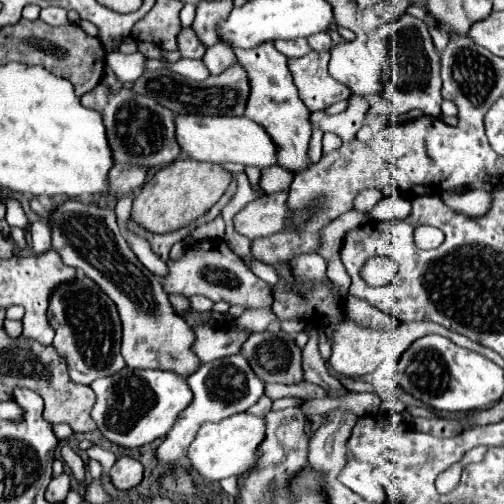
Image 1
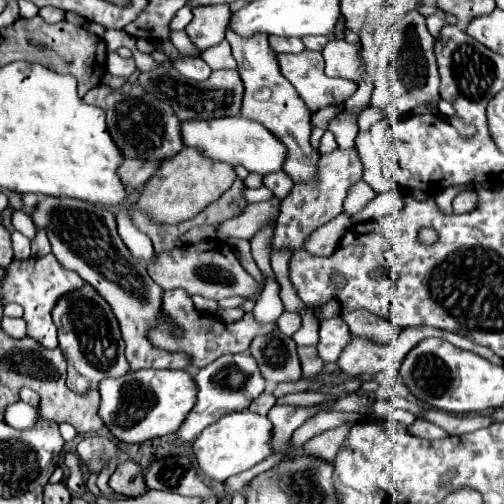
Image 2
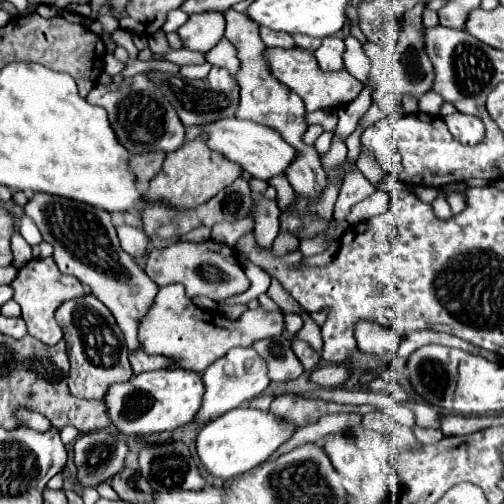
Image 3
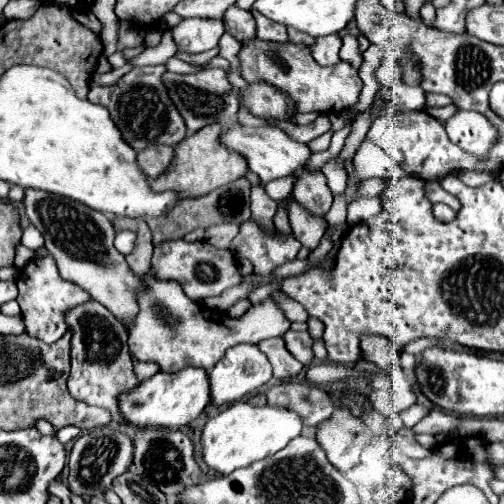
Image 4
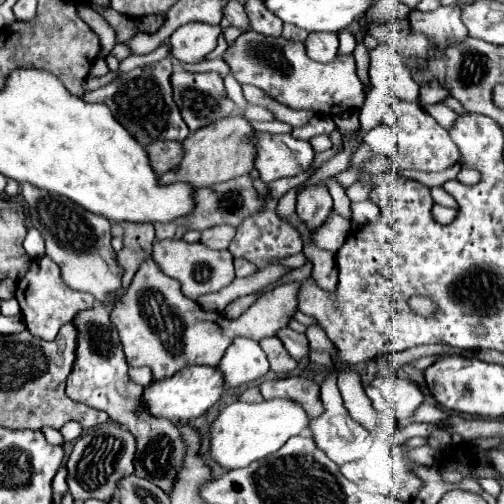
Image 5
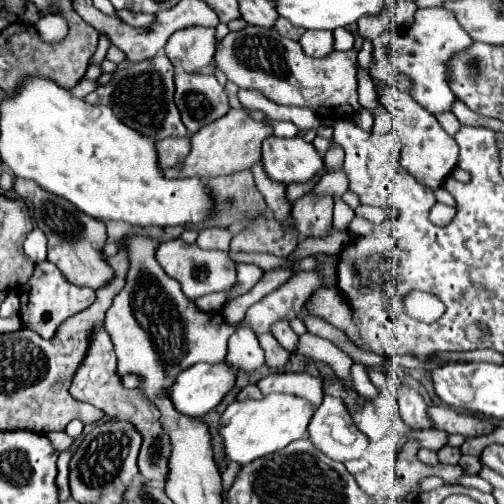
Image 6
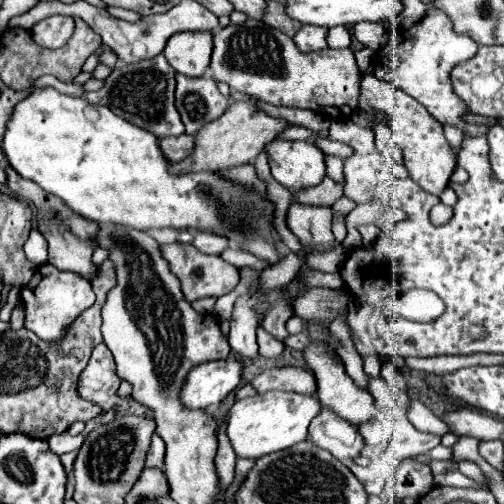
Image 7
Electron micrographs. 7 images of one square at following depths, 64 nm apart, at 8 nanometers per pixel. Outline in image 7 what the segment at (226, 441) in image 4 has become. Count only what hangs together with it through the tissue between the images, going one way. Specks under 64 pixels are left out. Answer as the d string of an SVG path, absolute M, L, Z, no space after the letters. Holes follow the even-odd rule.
M280 390L256 394L252 398L236 400L230 408L228 438L236 450L236 456L260 458L290 448L292 444L304 442L308 438L308 426L316 414L320 414L320 402L314 396Z

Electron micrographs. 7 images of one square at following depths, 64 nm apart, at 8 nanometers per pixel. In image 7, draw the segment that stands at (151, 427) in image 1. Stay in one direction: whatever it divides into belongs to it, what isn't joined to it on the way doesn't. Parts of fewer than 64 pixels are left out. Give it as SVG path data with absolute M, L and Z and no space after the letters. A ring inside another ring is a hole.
M234 356L204 362L190 370L180 400L192 410L204 410L210 404L220 404L240 384L242 370L242 362Z

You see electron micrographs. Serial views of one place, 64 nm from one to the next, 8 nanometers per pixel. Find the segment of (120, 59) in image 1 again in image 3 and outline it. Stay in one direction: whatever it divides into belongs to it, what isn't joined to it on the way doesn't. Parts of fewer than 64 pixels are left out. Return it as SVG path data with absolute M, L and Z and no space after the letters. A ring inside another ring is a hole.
M106 54L106 56L104 56L104 72L106 72L106 74L116 76L116 74L122 72L122 68L124 68L124 64L118 62L112 54Z

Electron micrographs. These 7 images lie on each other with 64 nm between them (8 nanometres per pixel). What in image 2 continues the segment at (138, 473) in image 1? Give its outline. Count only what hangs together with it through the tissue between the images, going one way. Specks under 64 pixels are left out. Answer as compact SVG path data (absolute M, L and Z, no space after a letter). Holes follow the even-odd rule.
M120 462L116 472L110 476L110 488L126 498L142 496L148 486L144 482L144 472L134 462Z

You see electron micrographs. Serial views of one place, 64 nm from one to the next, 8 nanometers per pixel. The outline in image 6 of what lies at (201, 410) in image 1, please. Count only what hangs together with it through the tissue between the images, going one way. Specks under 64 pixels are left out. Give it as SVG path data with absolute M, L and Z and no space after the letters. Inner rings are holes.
M240 322L230 338L226 362L234 370L246 370L246 372L252 372L264 364L264 352L256 340L256 334L248 328L246 322Z

